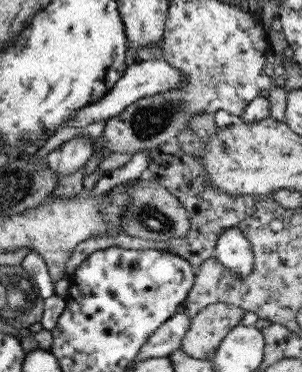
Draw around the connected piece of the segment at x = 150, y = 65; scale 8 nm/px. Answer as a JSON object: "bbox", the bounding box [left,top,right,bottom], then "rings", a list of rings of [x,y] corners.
{"bbox":[66,59,186,127],"rings":[[[163,59],[132,62],[124,71],[123,77],[117,80],[117,83],[111,87],[111,91],[101,101],[95,101],[95,103],[91,103],[87,107],[81,107],[74,113],[74,116],[66,125],[69,127],[85,127],[85,125],[91,125],[95,121],[109,120],[110,117],[119,115],[129,105],[136,103],[139,99],[163,93],[163,91],[169,89],[177,89],[176,87],[183,82],[186,82],[186,75],[175,67],[171,67]]]}

